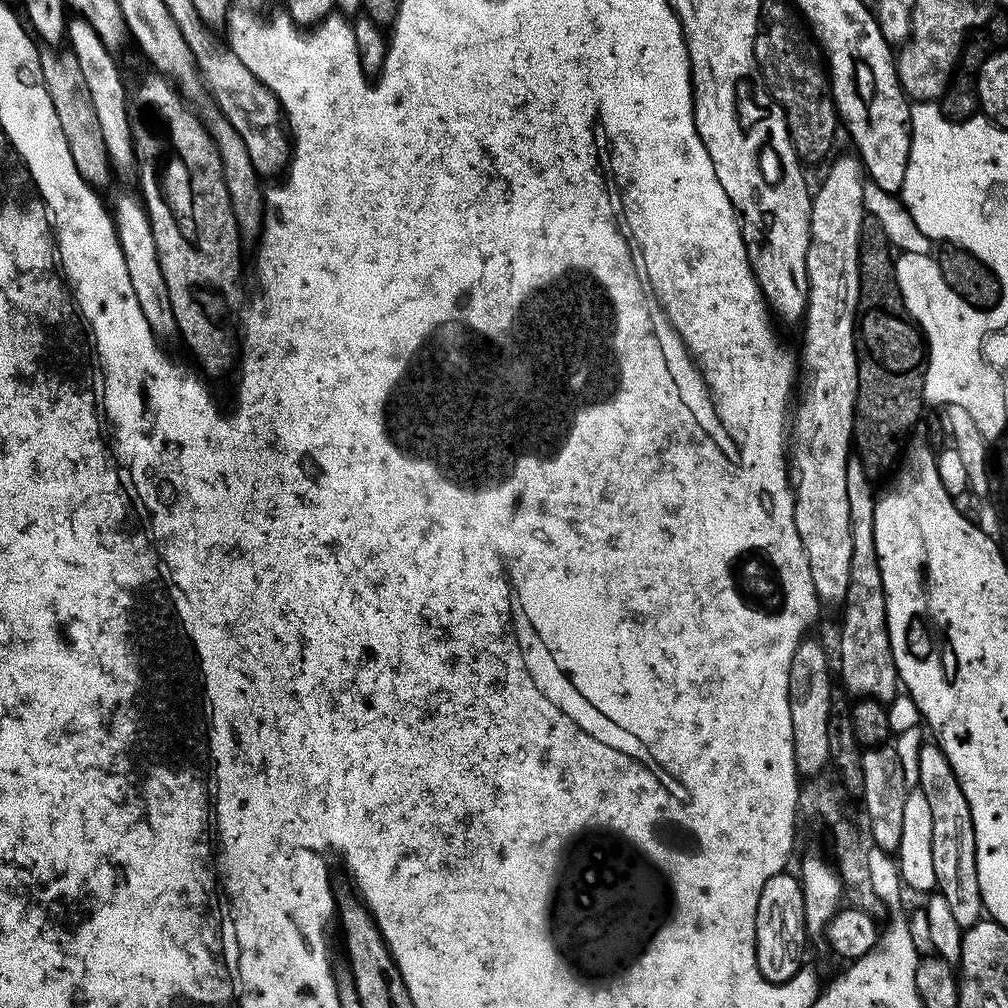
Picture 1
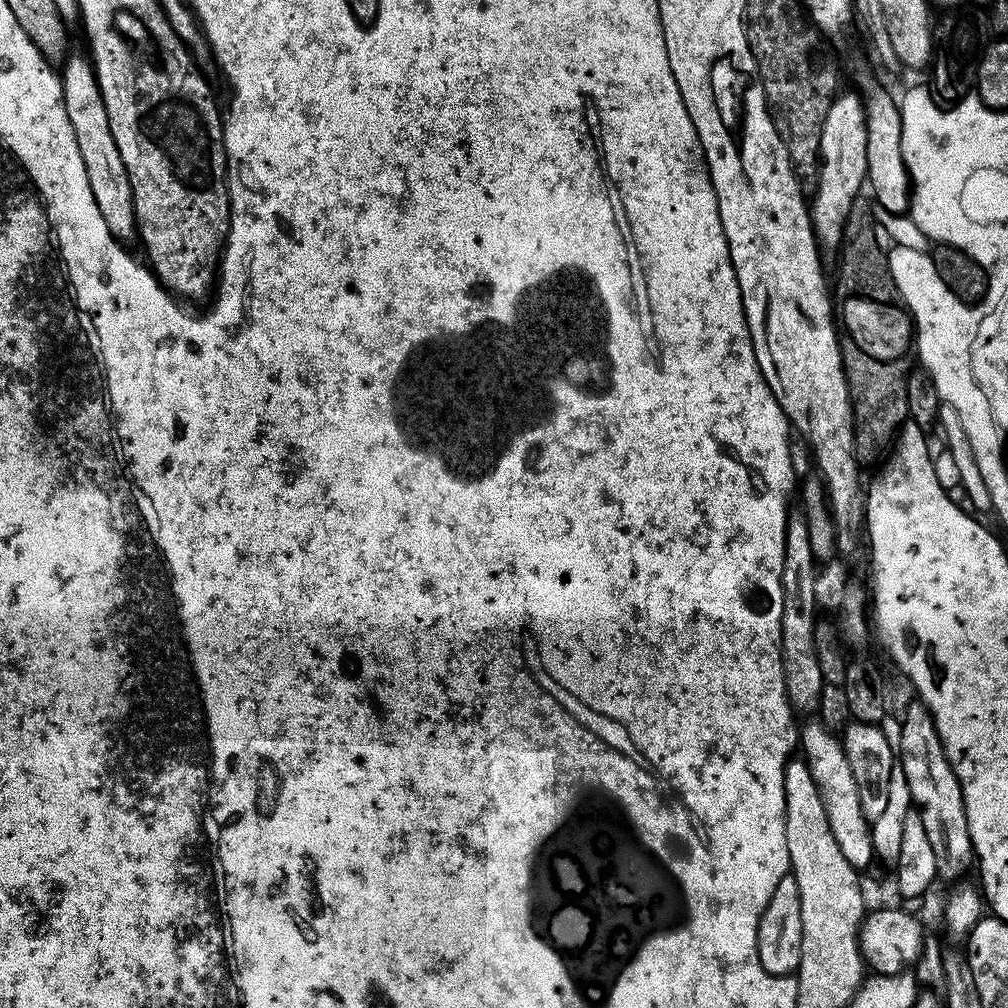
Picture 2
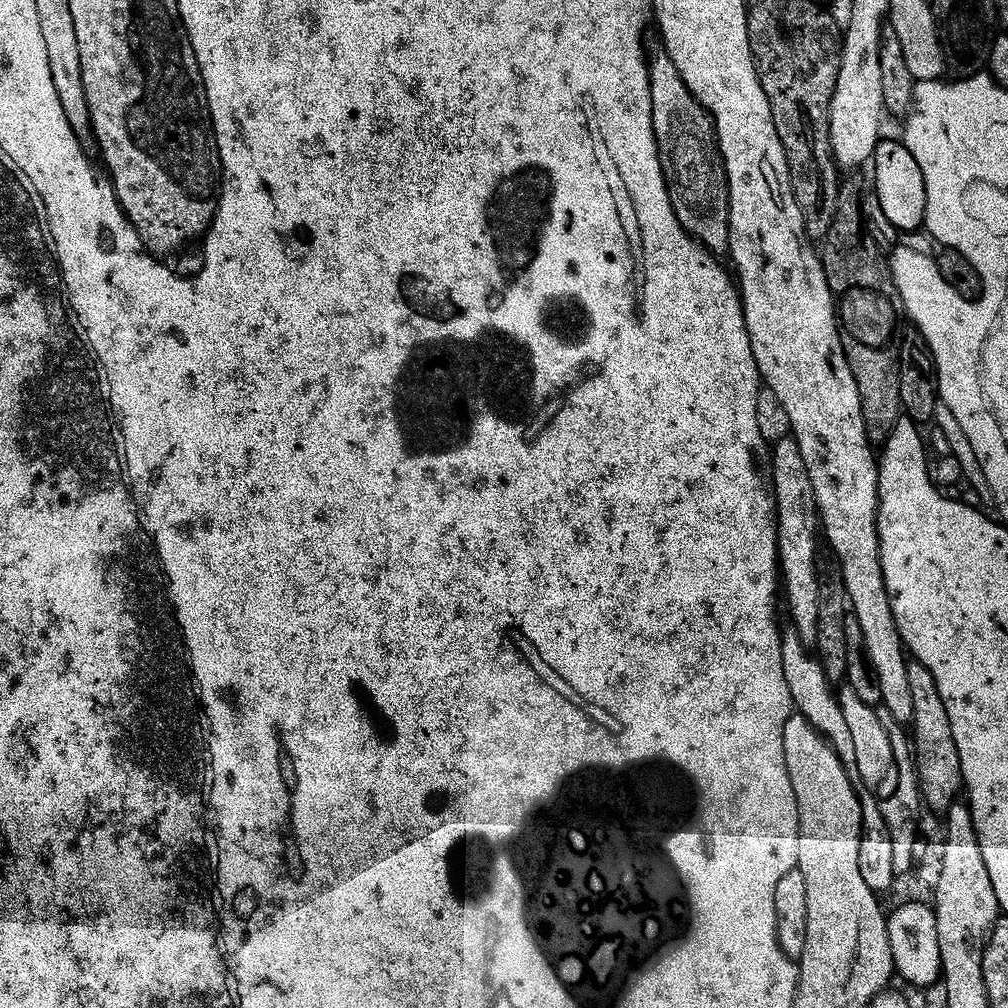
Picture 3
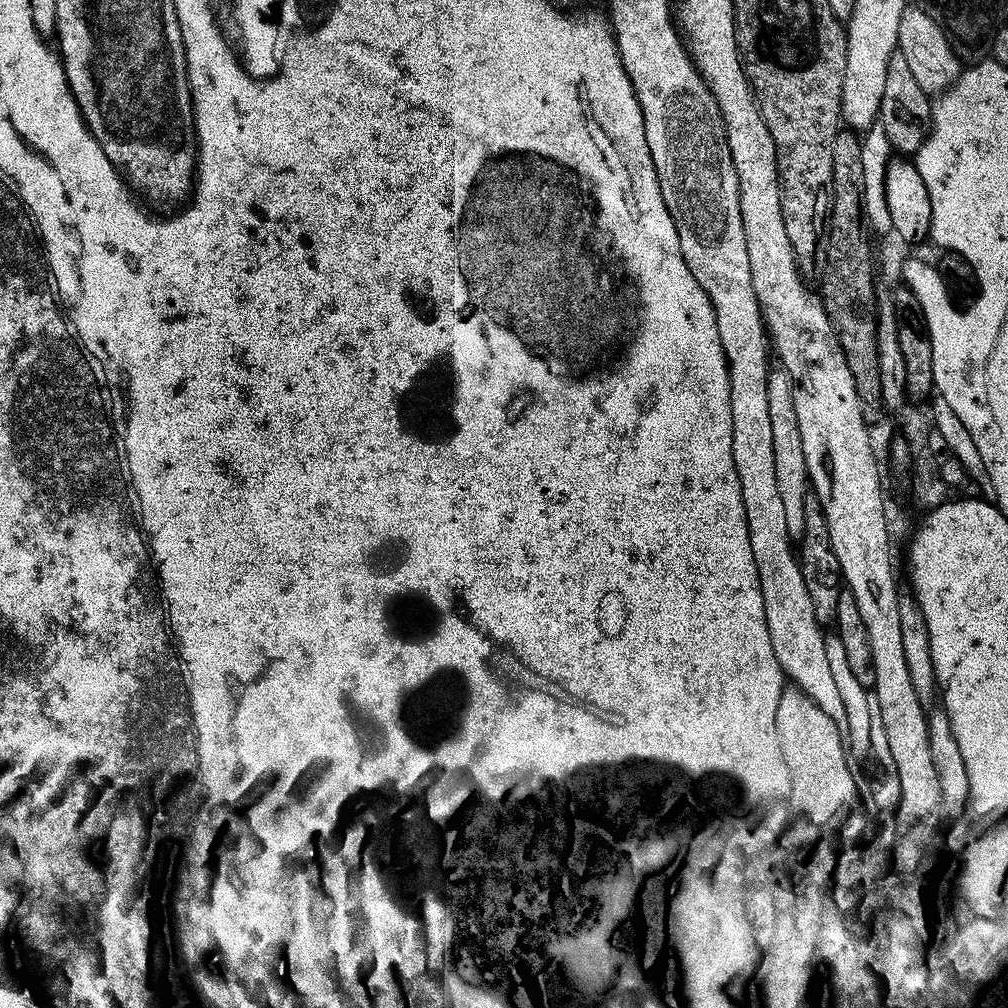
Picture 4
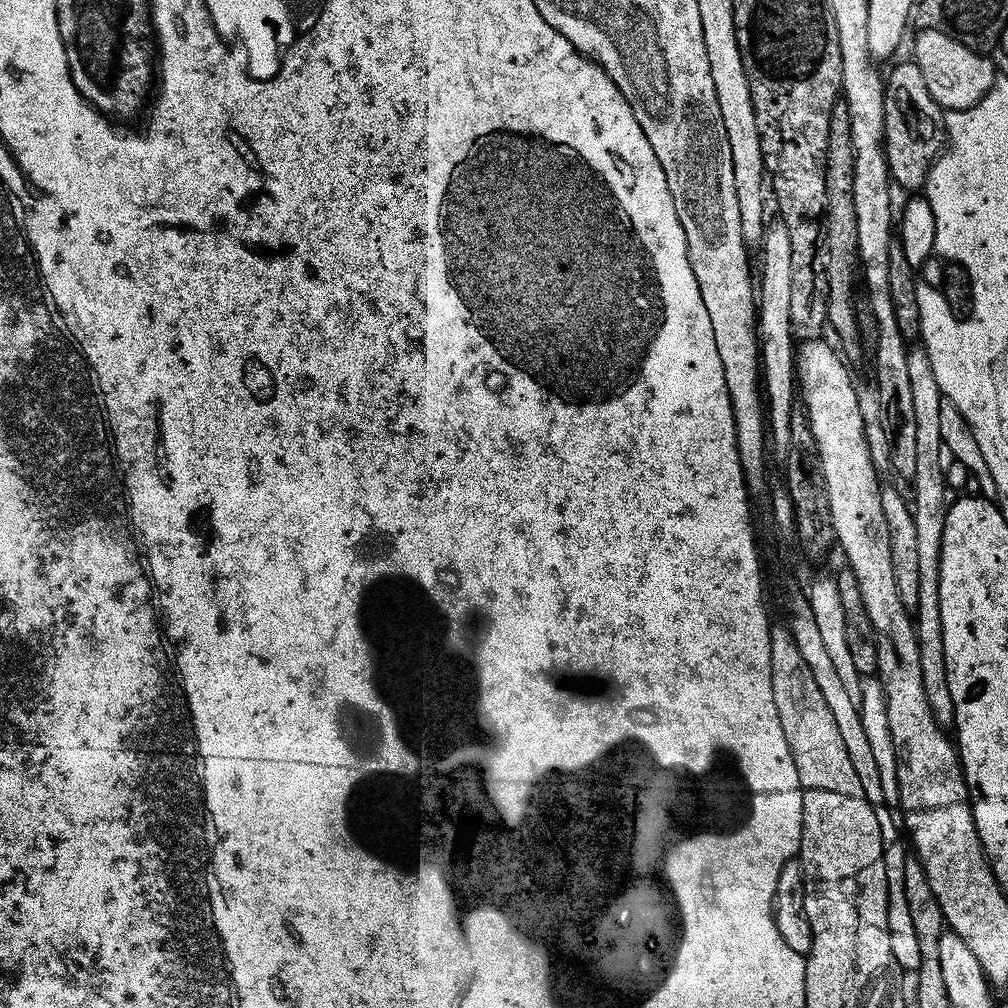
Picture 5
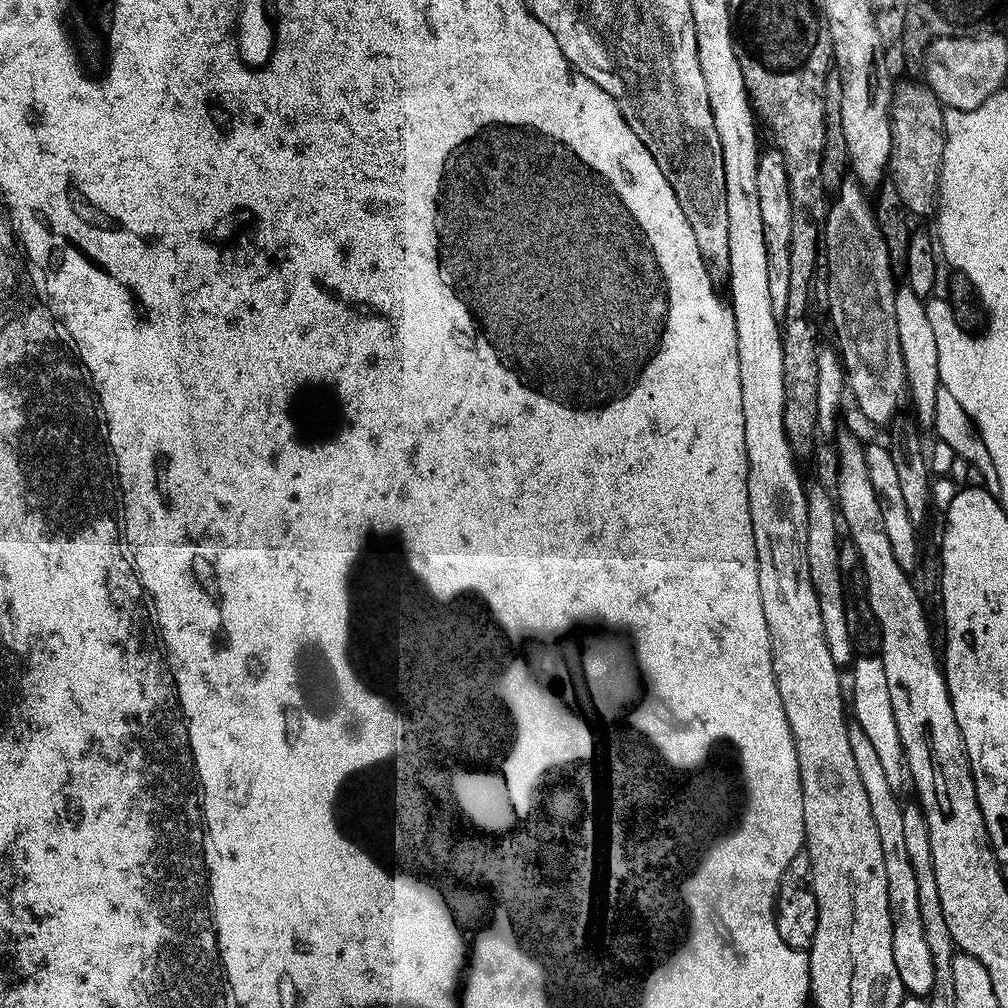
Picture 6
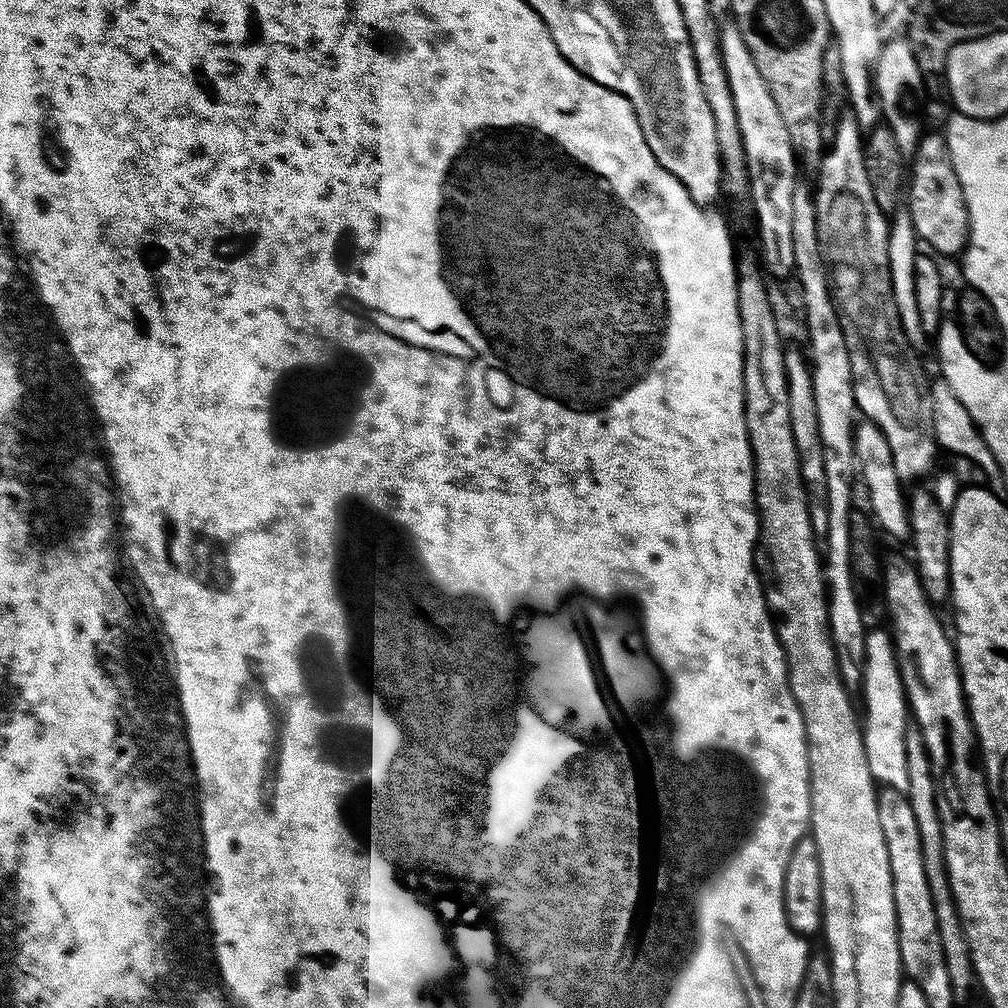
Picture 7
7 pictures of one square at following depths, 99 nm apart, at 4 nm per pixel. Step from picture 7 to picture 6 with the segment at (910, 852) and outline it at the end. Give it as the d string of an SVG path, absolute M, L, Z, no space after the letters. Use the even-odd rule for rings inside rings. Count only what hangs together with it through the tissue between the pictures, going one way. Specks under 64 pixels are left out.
M886 854L886 856L888 856L887 904L890 906L894 966L897 967L898 976L902 979L906 990L928 990L934 982L934 962L922 928L921 910L918 907L918 882L915 881L909 856L904 854Z

